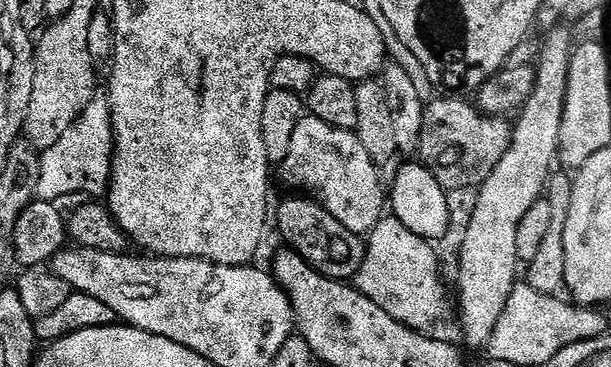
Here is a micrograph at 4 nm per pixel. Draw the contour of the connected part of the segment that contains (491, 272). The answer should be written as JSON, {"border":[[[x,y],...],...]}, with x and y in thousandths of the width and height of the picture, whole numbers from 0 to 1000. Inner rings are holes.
{"border":[[[907,79],[887,117],[887,142],[877,169],[877,232],[871,243],[871,264],[854,289],[846,316],[848,338],[840,338],[841,371],[835,387],[831,417],[805,460],[799,493],[781,512],[782,545],[776,553],[776,578],[769,586],[769,610],[763,619],[763,643],[756,651],[756,687],[750,695],[750,782],[756,796],[750,815],[756,823],[756,902],[763,910],[763,935],[769,946],[794,948],[812,896],[812,875],[818,875],[818,853],[825,853],[825,831],[831,831],[831,809],[838,798],[845,763],[851,749],[851,719],[845,689],[845,624],[851,624],[851,602],[858,602],[858,580],[871,569],[881,545],[889,540],[903,474],[900,452],[913,433],[913,376],[917,341],[923,319],[926,245],[930,243],[930,188],[936,147],[933,95],[921,79]]]}

